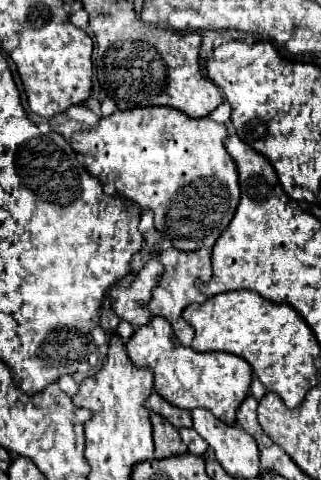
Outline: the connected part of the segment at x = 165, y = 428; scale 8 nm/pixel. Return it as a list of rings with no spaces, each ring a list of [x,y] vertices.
[[[151,415],[151,425],[153,425],[153,439],[155,439],[155,457],[165,459],[173,455],[183,455],[187,453],[187,447],[183,445],[179,431],[169,423],[163,421],[159,415]]]

